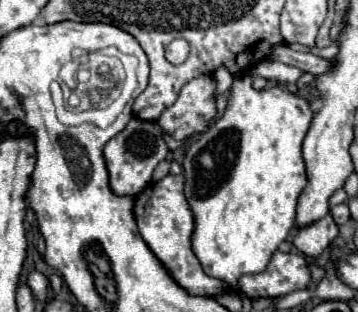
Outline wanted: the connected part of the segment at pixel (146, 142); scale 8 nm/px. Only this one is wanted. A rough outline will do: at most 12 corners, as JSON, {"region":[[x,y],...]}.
{"region":[[132,117],[104,147],[110,189],[140,195],[166,155],[162,129]]}

